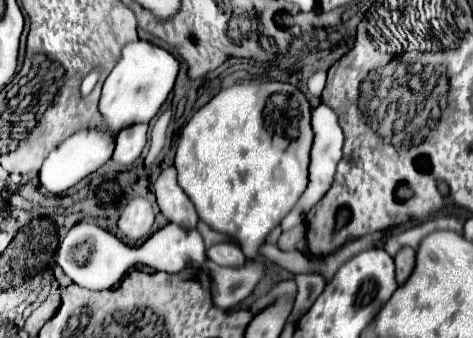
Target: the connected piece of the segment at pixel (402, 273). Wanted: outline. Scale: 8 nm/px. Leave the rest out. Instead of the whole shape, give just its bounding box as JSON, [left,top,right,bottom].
[394,246,416,284]

